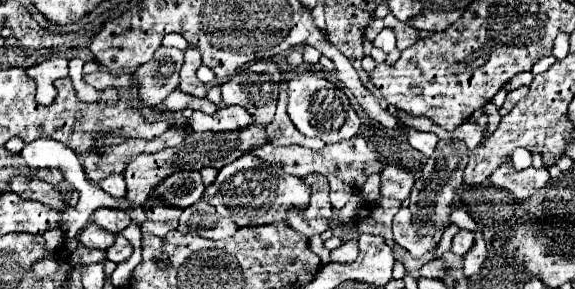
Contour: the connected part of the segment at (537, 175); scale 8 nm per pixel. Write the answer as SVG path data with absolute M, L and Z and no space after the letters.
M506 159L492 175L490 181L496 187L508 189L516 199L526 199L530 195L534 195L540 187L546 185L546 181L550 179L546 169L534 169L534 171L516 171L512 161Z

